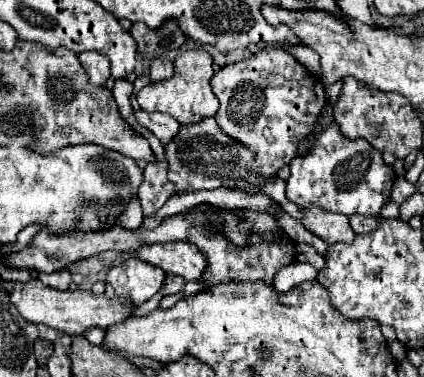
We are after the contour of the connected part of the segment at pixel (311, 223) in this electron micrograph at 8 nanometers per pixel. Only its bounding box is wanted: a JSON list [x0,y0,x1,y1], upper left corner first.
[303,208,355,244]

